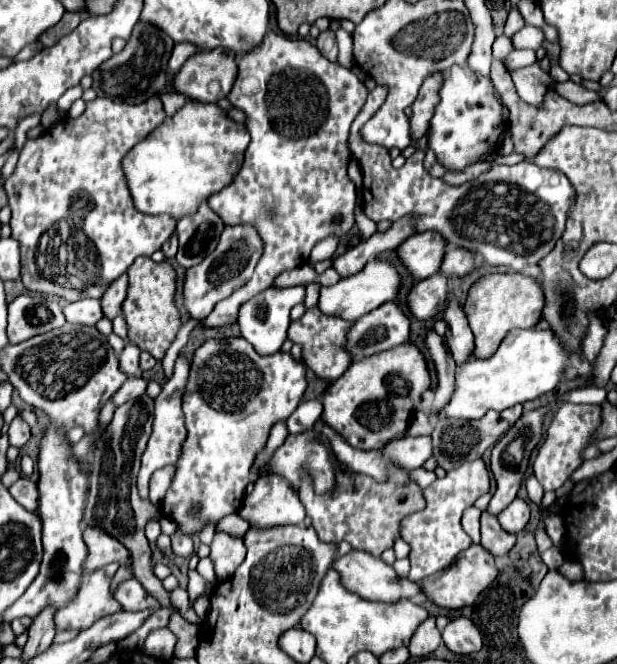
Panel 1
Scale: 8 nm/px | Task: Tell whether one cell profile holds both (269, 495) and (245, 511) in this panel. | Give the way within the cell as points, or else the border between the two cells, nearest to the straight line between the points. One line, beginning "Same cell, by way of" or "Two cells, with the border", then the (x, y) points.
Same cell, by way of (261, 512)

